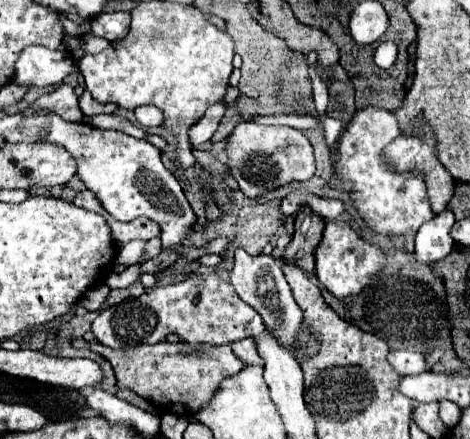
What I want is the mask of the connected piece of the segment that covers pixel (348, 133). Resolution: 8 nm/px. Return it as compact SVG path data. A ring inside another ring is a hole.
M372 105L358 109L338 141L336 161L332 165L334 175L330 179L330 185L352 197L354 207L360 211L362 219L372 231L386 237L404 237L406 251L414 253L414 237L418 229L434 219L436 213L428 203L424 175L420 175L418 171L396 173L388 167L384 159L384 148L400 135L402 129L394 113Z

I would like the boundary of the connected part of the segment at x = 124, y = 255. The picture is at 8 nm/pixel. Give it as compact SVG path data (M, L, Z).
M132 241L132 243L120 245L120 247L118 247L118 253L116 253L116 263L134 265L134 263L142 261L144 245L146 245L146 243L140 243L140 241Z

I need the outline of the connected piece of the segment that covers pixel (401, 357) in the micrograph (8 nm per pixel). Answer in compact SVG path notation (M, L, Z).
M390 351L388 363L396 369L398 375L416 375L420 371L426 371L424 355L412 353L412 351Z

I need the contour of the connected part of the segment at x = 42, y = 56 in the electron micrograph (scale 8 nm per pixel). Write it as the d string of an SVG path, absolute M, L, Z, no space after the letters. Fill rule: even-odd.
M42 45L26 47L16 61L14 81L26 87L58 85L74 71L74 57L62 49L46 49Z

